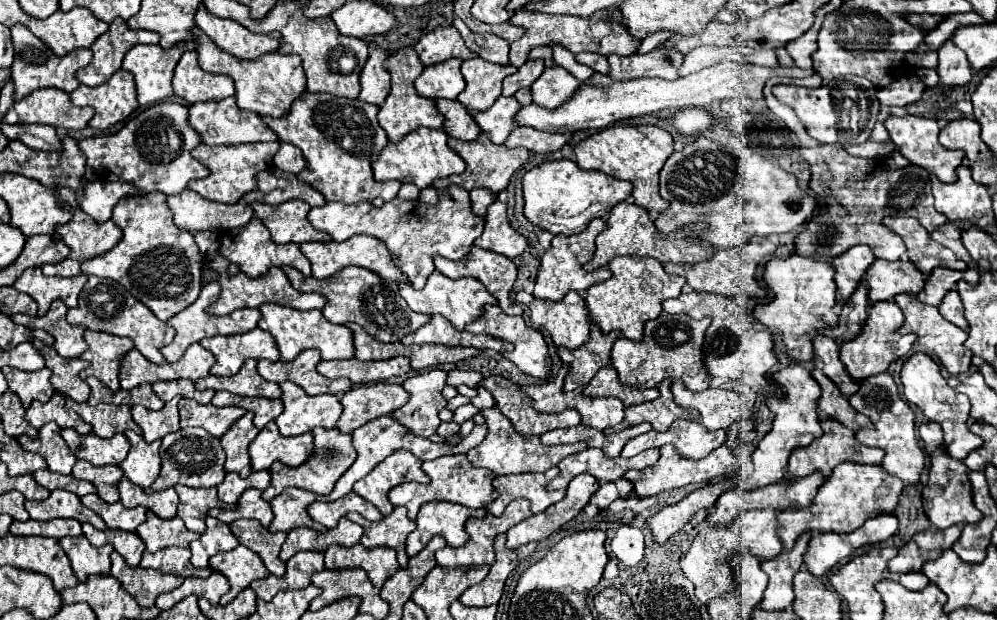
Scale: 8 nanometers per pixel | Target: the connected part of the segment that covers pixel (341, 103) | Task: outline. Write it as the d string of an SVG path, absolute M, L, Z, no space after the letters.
M304 93L298 101L292 103L286 119L266 117L266 125L278 135L278 141L290 143L304 153L306 167L296 175L298 181L318 189L326 201L342 203L360 203L384 199L390 201L398 194L401 183L386 181L380 183L374 179L372 165L378 159L380 151L386 147L388 139L384 129L378 125L378 107L358 101L332 95L312 95Z

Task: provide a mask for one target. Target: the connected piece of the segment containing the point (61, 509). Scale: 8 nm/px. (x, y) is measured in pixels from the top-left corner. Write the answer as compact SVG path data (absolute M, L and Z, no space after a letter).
M62 489L50 493L44 501L26 501L26 511L36 521L48 521L54 517L74 517L80 523L92 523L96 529L106 529L102 517L88 507L82 507L80 497Z

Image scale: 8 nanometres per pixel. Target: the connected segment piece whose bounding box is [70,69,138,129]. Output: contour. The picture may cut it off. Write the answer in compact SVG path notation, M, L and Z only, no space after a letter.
M120 69L112 75L110 81L98 87L80 85L70 99L76 105L90 105L94 107L96 115L90 121L94 129L108 129L124 119L128 119L138 109L136 99L136 83L134 75Z

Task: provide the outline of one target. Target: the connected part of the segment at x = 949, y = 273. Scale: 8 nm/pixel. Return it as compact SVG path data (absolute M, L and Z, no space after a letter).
M938 267L930 273L930 277L926 279L926 287L922 293L918 293L916 297L924 303L930 303L930 305L940 305L944 295L950 291L950 289L956 289L956 283L964 280L969 284L976 284L979 280L979 274L974 268L968 268L965 271L954 271L954 269L946 269L946 267Z

